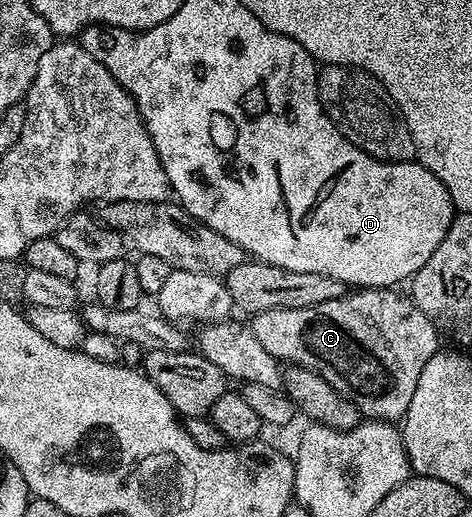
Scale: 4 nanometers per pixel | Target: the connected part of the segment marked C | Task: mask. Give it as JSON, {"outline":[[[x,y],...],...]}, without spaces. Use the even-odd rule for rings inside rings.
{"outline":[[[358,288],[336,300],[324,300],[324,304],[316,304],[312,308],[272,308],[268,312],[260,312],[249,319],[248,325],[256,336],[256,340],[260,340],[260,345],[273,358],[278,359],[279,363],[303,366],[316,372],[324,380],[328,380],[328,384],[332,384],[332,388],[336,388],[336,392],[340,392],[340,396],[344,396],[352,404],[356,404],[363,419],[394,424],[408,412],[408,404],[412,404],[412,396],[416,393],[416,383],[420,380],[420,372],[424,372],[424,364],[428,364],[428,360],[432,360],[432,356],[440,349],[438,327],[432,324],[432,320],[428,316],[424,316],[424,312],[420,312],[418,305],[405,293],[402,295],[397,294],[398,292],[394,288]]]}

